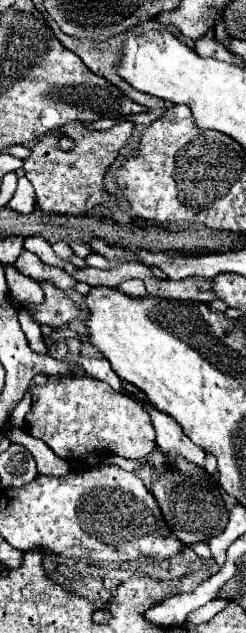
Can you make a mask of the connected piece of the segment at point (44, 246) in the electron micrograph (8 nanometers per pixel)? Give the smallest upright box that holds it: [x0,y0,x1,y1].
[24,236,77,275]

